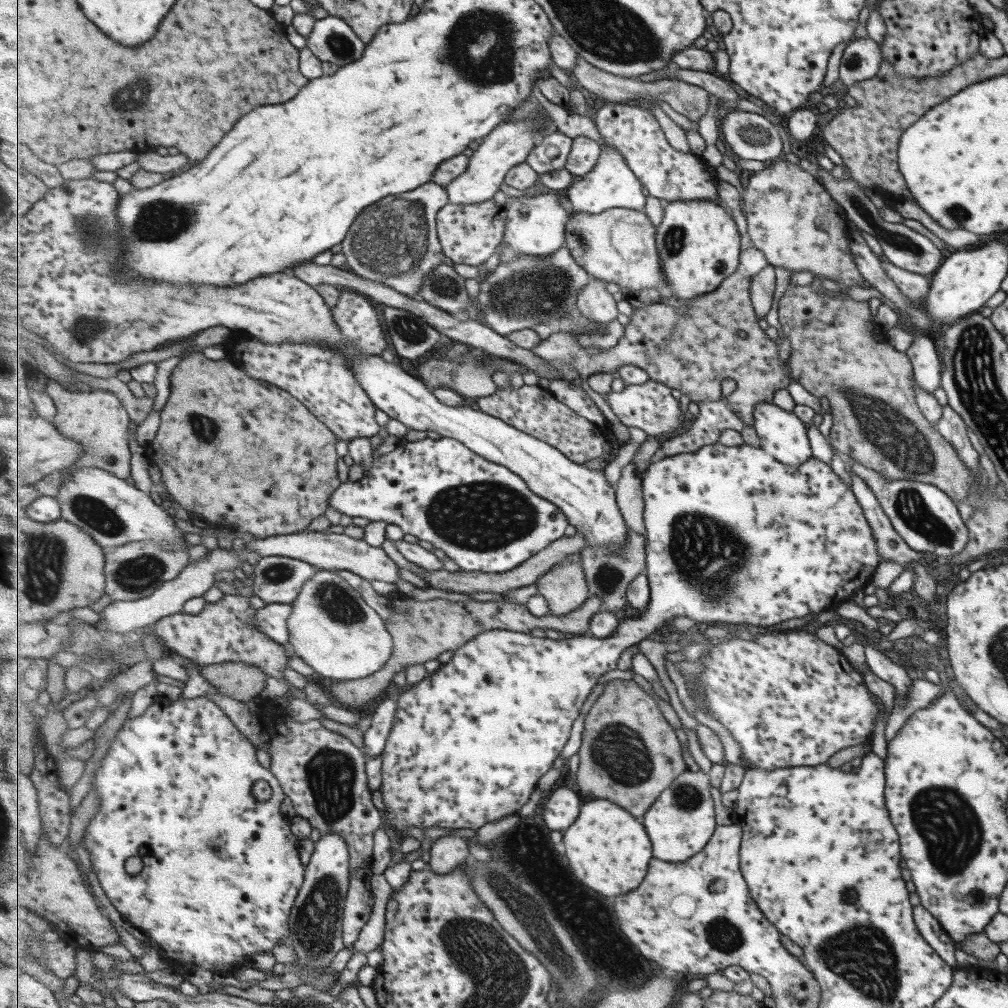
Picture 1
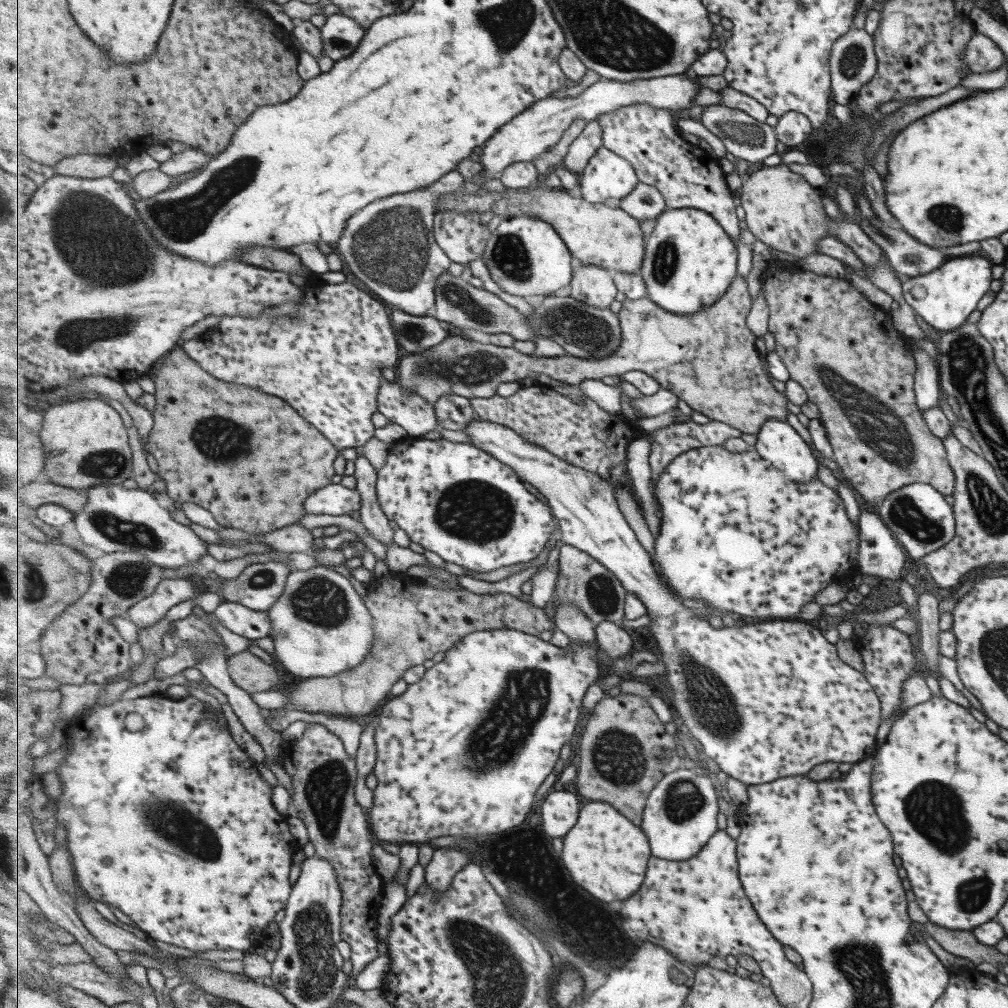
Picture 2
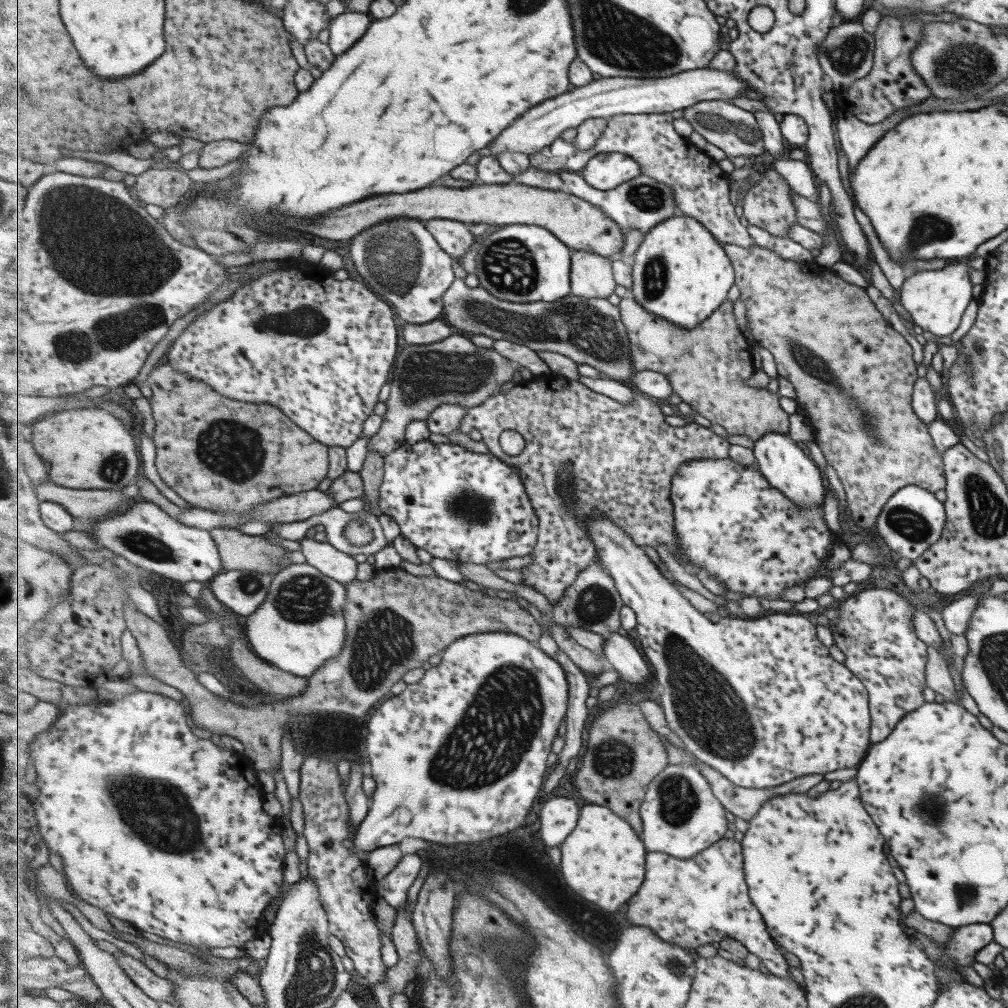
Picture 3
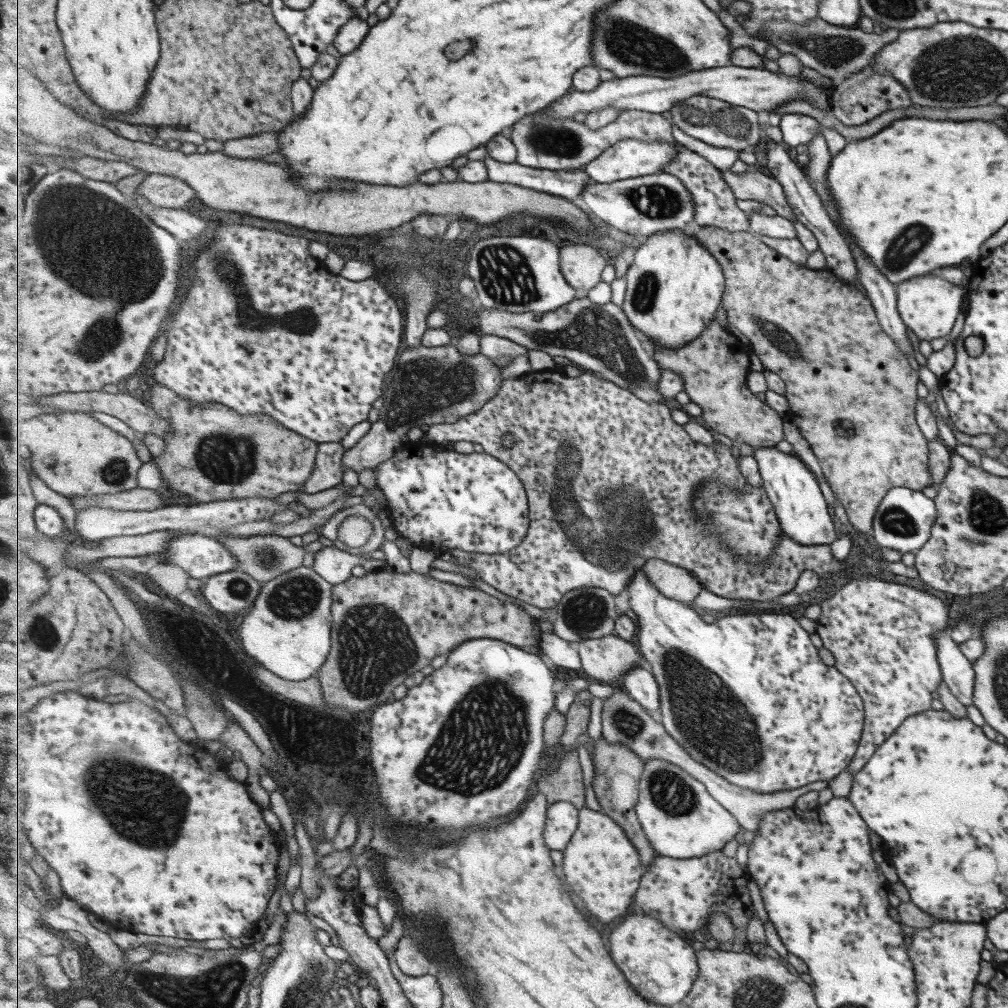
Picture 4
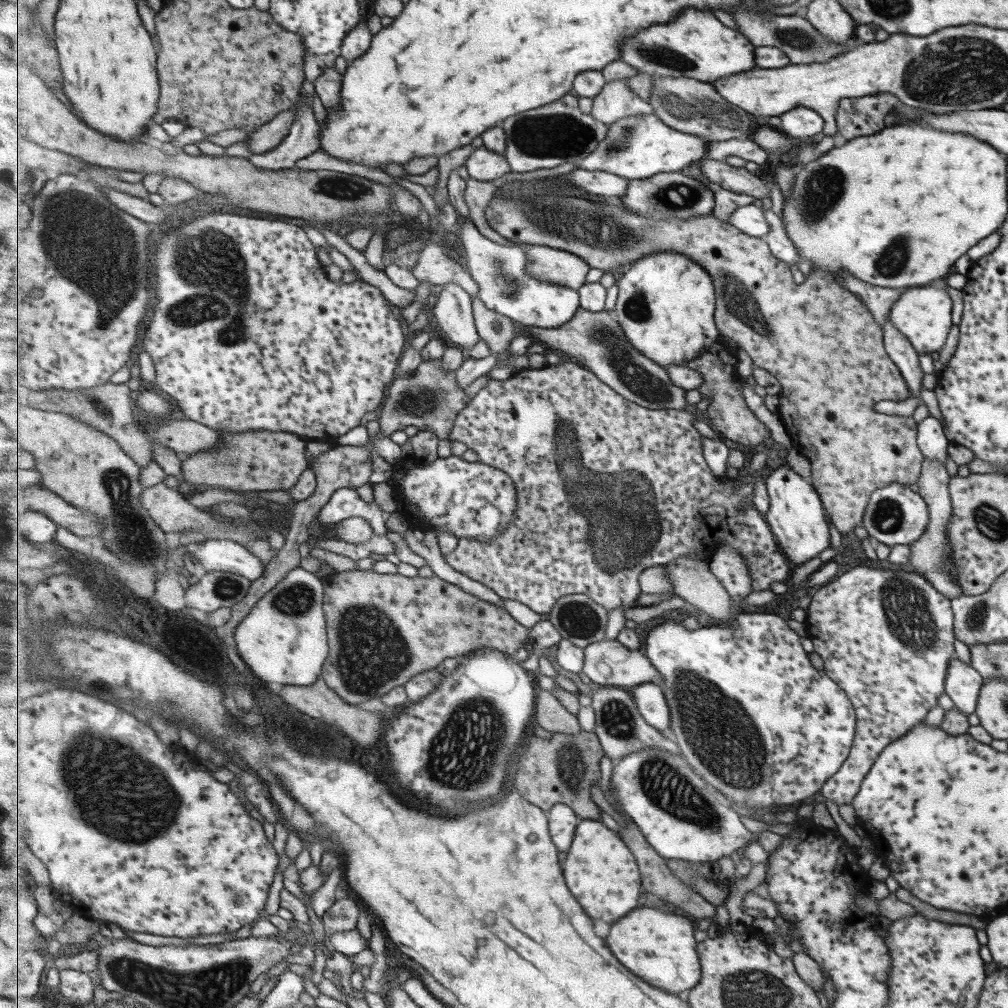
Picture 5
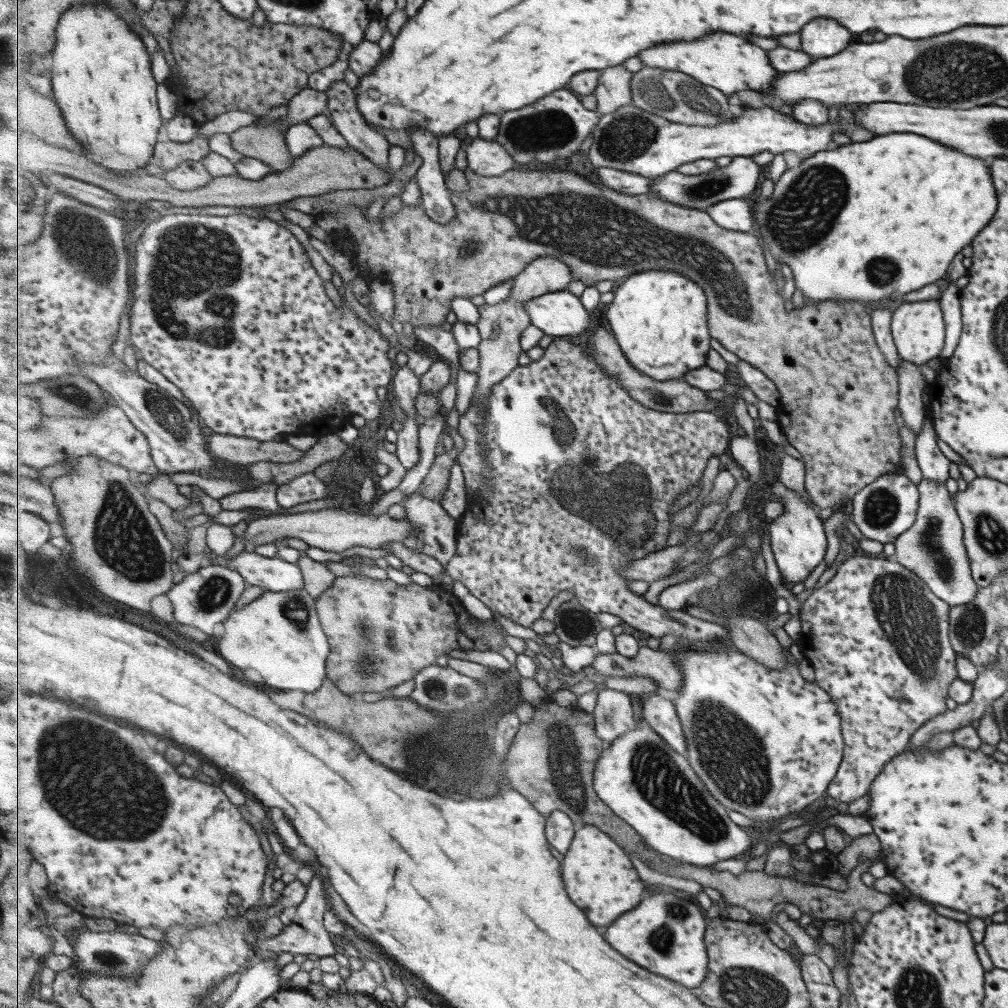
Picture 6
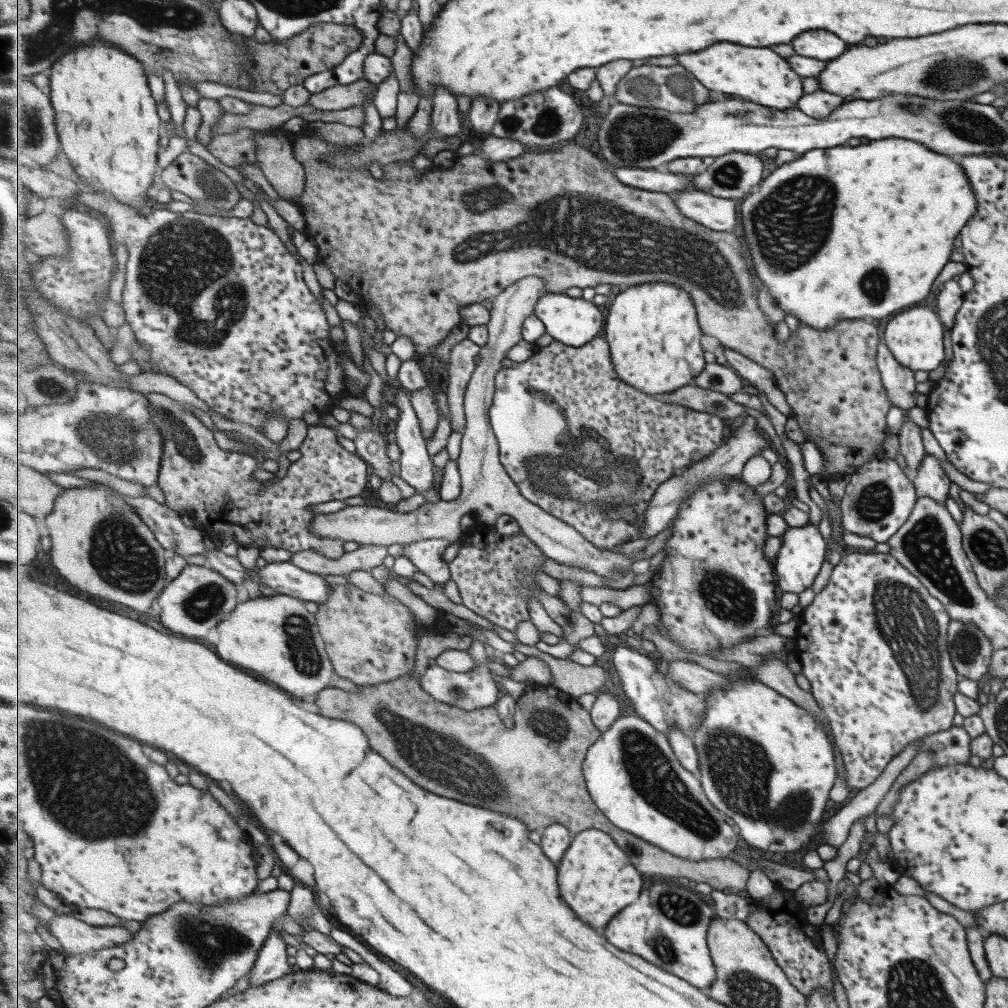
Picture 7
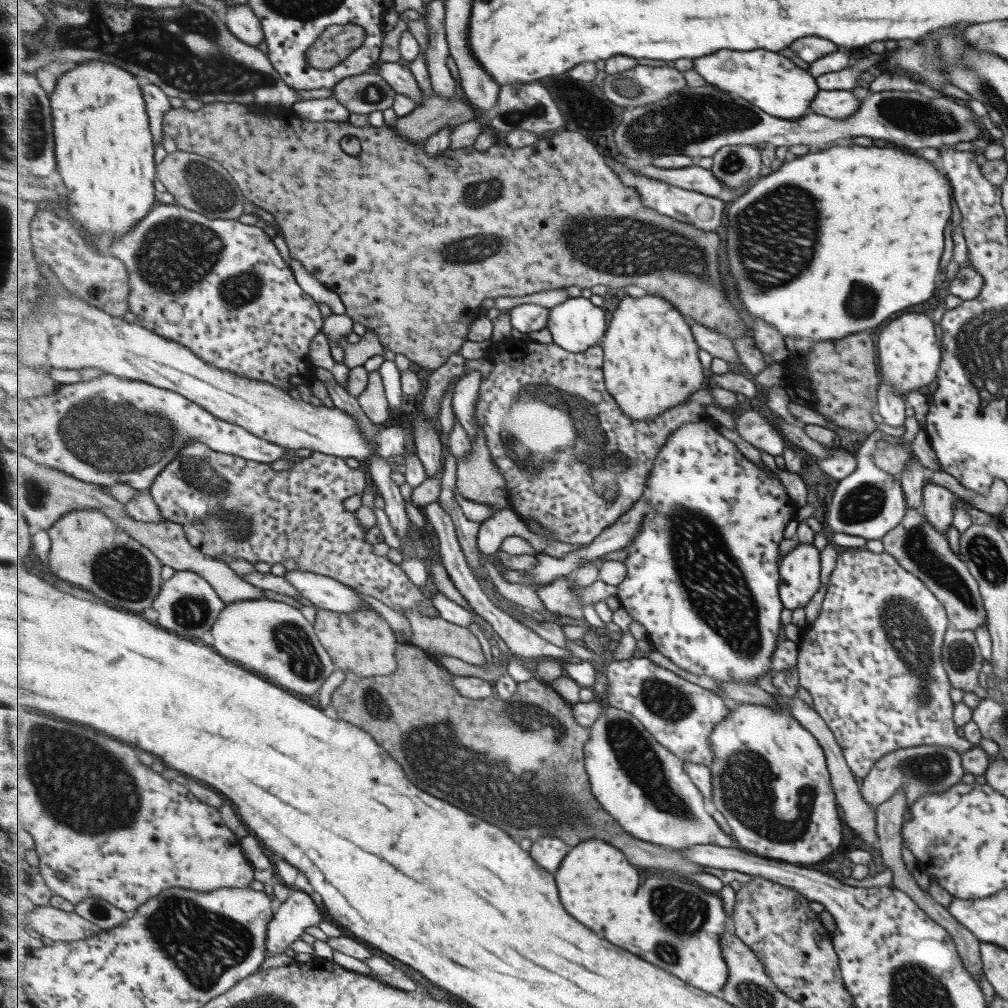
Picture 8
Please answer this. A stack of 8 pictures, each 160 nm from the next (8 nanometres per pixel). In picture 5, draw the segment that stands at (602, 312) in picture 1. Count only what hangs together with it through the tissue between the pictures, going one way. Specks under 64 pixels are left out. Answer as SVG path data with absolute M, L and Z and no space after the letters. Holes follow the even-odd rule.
M517 243L517 245L521 245L526 250L528 254L527 273L529 273L529 276L537 278L537 280L567 286L567 288L579 291L587 281L587 274L592 270L587 261L569 251L543 245L524 245L524 243Z

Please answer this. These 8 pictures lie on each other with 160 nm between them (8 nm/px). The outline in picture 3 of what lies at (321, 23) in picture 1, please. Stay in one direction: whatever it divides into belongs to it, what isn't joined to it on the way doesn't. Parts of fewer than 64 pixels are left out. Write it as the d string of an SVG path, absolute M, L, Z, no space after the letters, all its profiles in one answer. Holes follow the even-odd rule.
M347 11L337 15L330 24L329 41L336 56L345 54L354 44L357 44L371 26L372 18L368 12Z

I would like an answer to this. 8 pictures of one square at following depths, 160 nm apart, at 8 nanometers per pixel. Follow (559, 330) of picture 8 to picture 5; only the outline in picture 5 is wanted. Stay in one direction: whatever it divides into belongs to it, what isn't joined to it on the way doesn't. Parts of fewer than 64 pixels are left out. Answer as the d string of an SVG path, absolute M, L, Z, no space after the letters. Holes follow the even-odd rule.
M450 201L445 203L443 211L443 213L441 211L438 213L436 210L440 228L449 231L450 235L457 232L462 236L465 250L464 264L480 285L479 296L487 309L529 327L536 326L547 330L561 328L578 314L582 307L580 293L567 286L543 282L529 276L527 273L528 254L521 245L499 244L490 237L483 236L471 218L460 218Z

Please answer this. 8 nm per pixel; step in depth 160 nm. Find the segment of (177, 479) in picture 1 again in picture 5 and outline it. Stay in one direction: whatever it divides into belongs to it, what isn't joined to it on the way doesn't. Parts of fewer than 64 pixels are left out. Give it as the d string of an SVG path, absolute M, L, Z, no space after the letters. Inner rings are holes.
M218 431L220 445L210 451L189 455L182 462L182 473L189 484L213 488L262 491L290 490L308 469L310 441L287 431Z

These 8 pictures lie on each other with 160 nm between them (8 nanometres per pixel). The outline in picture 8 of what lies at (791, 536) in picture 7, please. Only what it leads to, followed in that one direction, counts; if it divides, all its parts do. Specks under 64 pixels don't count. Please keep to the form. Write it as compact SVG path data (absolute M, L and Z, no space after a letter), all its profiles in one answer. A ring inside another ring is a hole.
M797 544L789 554L783 555L783 606L787 610L801 608L817 592L820 585L820 552L812 544Z

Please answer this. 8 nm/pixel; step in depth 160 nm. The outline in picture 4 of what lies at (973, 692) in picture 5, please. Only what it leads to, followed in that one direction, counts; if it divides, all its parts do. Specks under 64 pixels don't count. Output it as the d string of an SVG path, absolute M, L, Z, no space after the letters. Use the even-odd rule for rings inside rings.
M948 630L934 634L934 647L941 680L963 706L969 706L972 704L974 683L972 663L961 654L958 644L951 640Z

